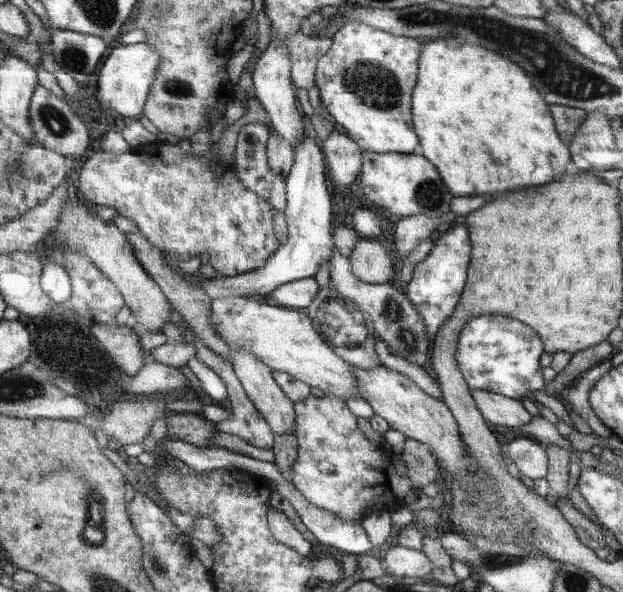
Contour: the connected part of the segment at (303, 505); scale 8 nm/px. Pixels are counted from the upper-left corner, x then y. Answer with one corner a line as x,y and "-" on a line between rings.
282,477
280,480
276,481
274,488
284,499
290,501
292,507
294,507
299,517
302,519
302,523
314,534
318,543
326,544
338,548
338,550
342,552
356,554
358,556
369,554
369,552
374,549
374,545
370,542
370,538
366,530
362,527
360,520
342,520
342,518
336,516
336,514
332,514
332,512
314,504
310,504
310,502
306,500
306,497
304,497
291,482
289,483
289,481
286,481

